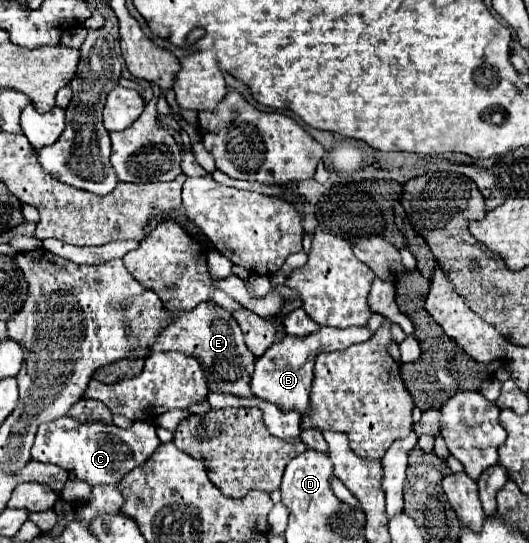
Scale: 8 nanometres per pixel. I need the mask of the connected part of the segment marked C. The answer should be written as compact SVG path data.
M61 416L53 422L39 426L35 444L31 448L33 460L57 464L65 470L73 470L77 478L93 484L117 484L133 468L141 466L159 446L155 426L145 420L133 422L129 428L119 428L107 422L79 422L71 416Z

